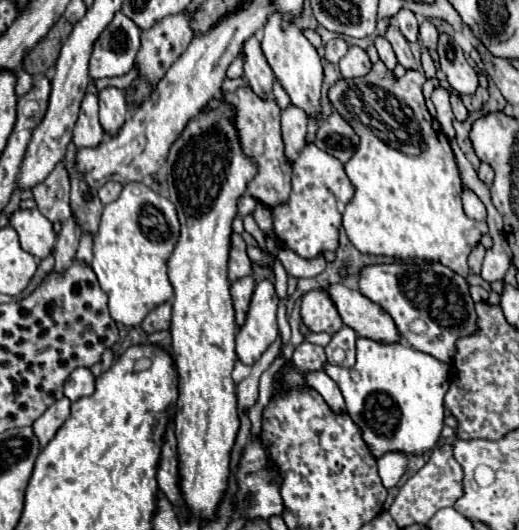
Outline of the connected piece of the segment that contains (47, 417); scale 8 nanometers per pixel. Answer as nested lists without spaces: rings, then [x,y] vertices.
[[[61,398],[55,404],[51,404],[45,410],[45,414],[39,416],[39,420],[33,422],[33,428],[35,428],[35,434],[39,436],[41,446],[45,446],[55,436],[55,432],[65,424],[65,420],[69,418],[69,406],[71,402],[67,398]]]

